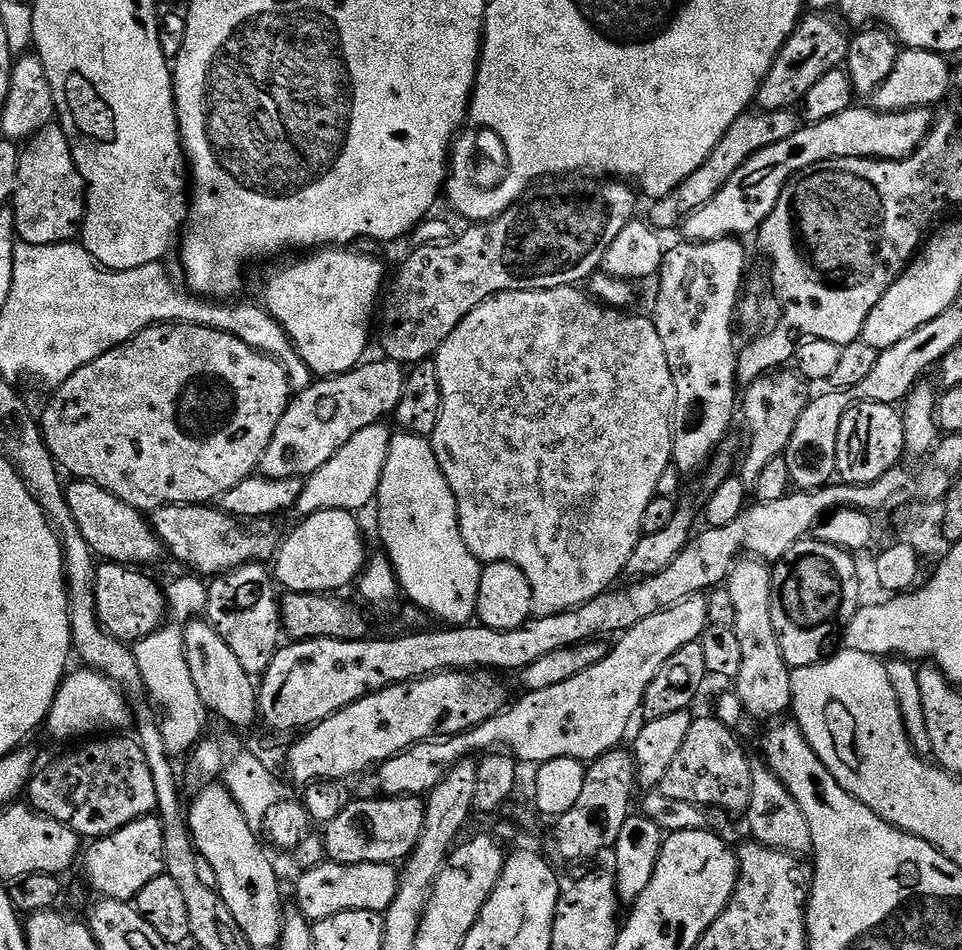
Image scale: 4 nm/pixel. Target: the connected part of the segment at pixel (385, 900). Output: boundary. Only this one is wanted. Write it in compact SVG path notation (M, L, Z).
M323 862L307 869L296 884L296 900L299 911L310 922L325 920L346 910L370 910L384 913L394 902L400 886L399 871L391 864L337 864Z

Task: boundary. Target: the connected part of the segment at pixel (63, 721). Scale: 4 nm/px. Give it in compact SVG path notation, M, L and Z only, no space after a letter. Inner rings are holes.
M79 670L65 675L64 681L56 691L52 709L48 712L46 729L56 740L76 740L91 737L93 734L112 734L124 730L130 724L130 708L125 693L116 683L107 680L100 672ZM91 732L96 732L92 733ZM79 736L84 736L80 737Z

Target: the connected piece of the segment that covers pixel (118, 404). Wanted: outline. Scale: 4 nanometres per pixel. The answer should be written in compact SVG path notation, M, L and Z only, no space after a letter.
M173 322L170 324L154 324L151 328L142 330L133 340L127 340L125 344L120 344L117 348L111 348L106 354L102 354L102 358L94 358L94 362L90 362L86 366L82 366L82 370L78 370L74 375L66 381L65 384L59 385L55 389L56 392L52 396L52 401L48 404L48 409L44 412L44 420L42 416L42 431L44 433L44 442L48 445L48 449L52 451L57 465L65 473L73 472L76 480L88 480L91 484L97 484L103 491L109 492L111 496L117 496L122 502L126 502L130 506L140 509L145 514L151 514L158 508L165 508L168 504L203 504L219 501L224 493L232 490L234 486L238 486L238 482L242 482L246 477L253 475L257 471L256 463L263 461L266 456L266 439L264 440L264 380L281 380L285 379L284 368L279 360L274 360L270 356L264 355L262 352L256 352L250 346L246 346L246 342L242 342L238 338L234 338L229 332L219 332L213 328L203 328L197 324L182 324Z

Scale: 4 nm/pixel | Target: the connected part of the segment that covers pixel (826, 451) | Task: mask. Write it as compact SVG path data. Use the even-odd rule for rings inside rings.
M827 391L822 393L817 400L816 397L809 399L806 410L802 410L802 418L798 418L798 426L794 426L794 434L783 454L793 485L805 492L827 488L837 479L838 430L842 426L844 415L854 407L852 392Z

